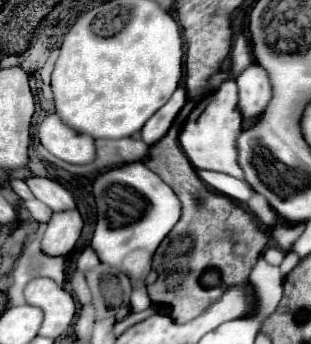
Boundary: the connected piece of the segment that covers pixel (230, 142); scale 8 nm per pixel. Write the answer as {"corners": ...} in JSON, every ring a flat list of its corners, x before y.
{"corners":[[228,79,216,91,208,93,184,121,178,141,196,169,210,169,228,173,232,177,244,177,242,169,238,167,238,149,236,149,236,137,242,131,242,115,236,107,236,101,238,101,236,83]]}

